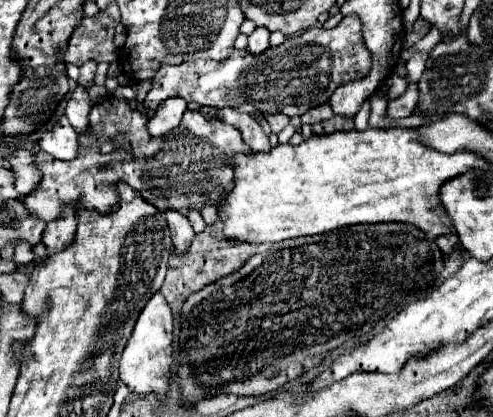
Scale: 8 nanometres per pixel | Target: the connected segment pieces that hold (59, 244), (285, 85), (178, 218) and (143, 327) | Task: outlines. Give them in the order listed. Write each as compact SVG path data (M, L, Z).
M67 204L65 212L57 218L47 222L45 232L43 232L43 244L47 246L49 254L63 250L69 242L73 242L77 230L77 220L75 220L75 210Z
M347 16L333 30L309 28L303 34L285 40L281 46L267 48L259 56L253 56L247 50L233 50L233 54L221 62L195 60L179 66L161 64L151 80L153 88L147 92L143 106L157 110L163 100L181 96L187 102L213 108L237 108L251 102L267 114L285 114L293 118L327 102L337 86L365 76L365 72L369 72L369 62L371 56L361 38L361 22L357 16Z
M165 210L165 216L167 216L167 226L171 230L171 238L173 238L173 246L175 246L175 252L185 252L195 236L195 230L193 226L189 224L187 216L181 214L179 210Z
M155 292L151 300L141 310L131 338L119 360L119 378L131 390L139 394L155 392L163 396L167 392L169 376L171 376L171 342L173 342L173 316L171 308L161 292Z

